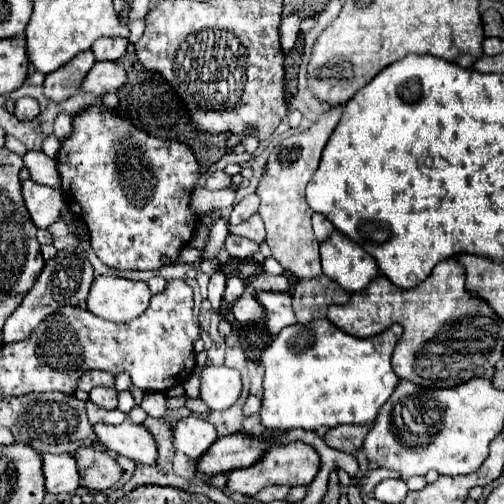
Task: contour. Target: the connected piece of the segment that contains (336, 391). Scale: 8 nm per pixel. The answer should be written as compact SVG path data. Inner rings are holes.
M328 318L286 326L262 354L266 370L262 424L270 430L316 430L320 426L372 422L398 384L390 358L400 336L400 324L392 324L372 338L350 336Z

